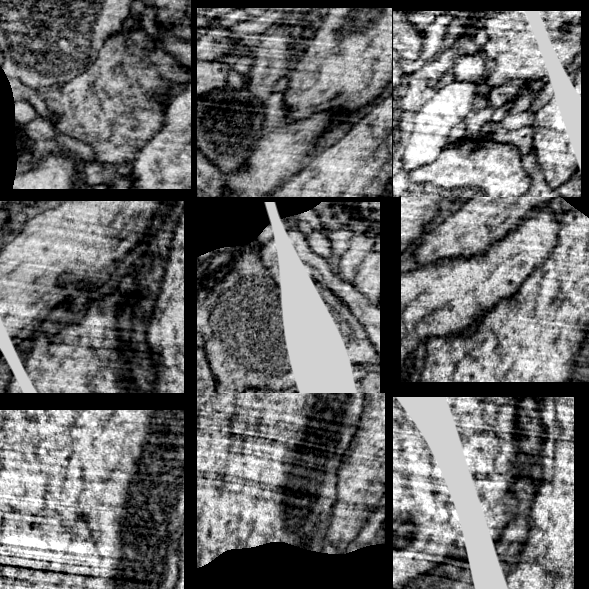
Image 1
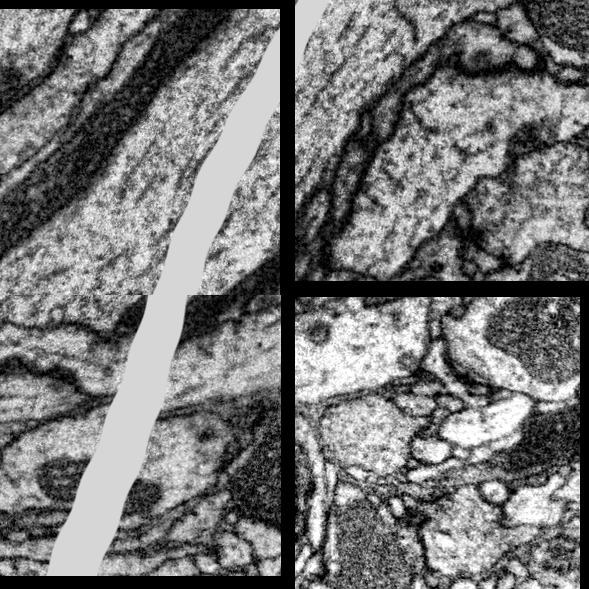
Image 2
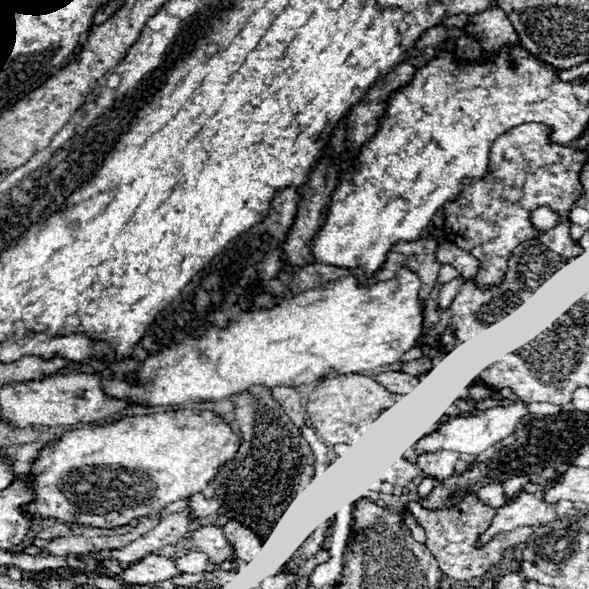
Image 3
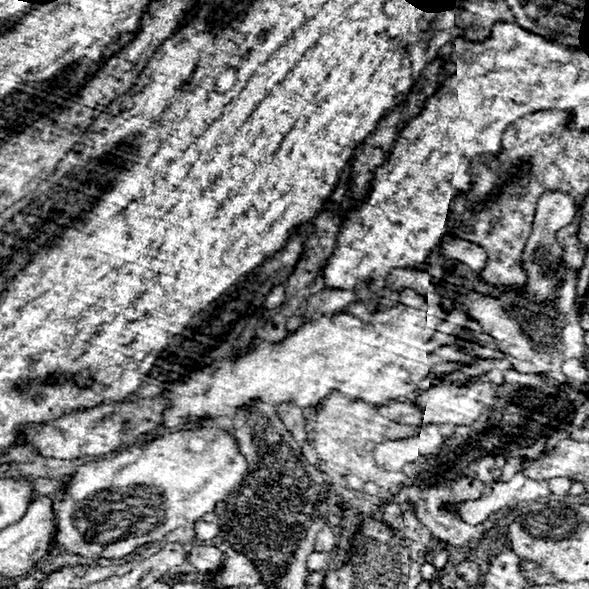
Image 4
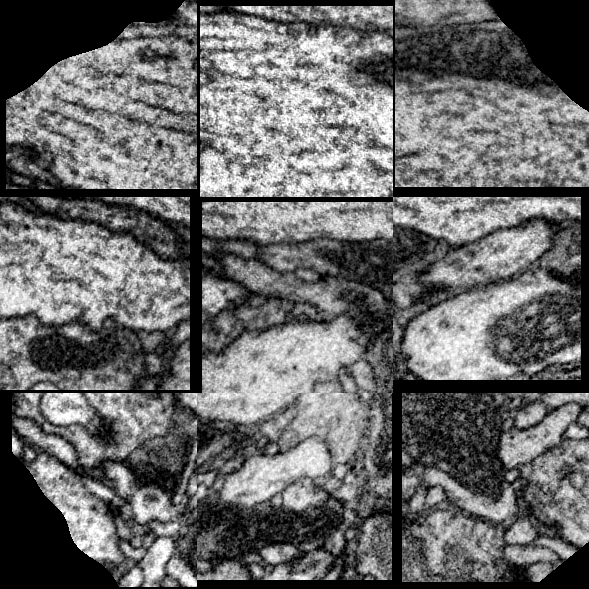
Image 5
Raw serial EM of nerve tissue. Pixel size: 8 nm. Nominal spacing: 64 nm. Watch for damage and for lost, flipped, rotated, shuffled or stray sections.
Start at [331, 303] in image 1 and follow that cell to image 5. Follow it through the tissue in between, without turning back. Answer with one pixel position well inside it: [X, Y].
[429, 567]

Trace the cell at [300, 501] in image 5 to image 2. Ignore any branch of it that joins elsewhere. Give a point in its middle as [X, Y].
[432, 452]

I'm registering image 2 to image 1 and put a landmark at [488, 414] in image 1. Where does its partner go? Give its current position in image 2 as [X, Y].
[381, 188]

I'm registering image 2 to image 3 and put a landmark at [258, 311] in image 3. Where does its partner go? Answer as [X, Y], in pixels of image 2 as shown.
[271, 314]

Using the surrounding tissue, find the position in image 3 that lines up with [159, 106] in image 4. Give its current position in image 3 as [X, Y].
[150, 76]

